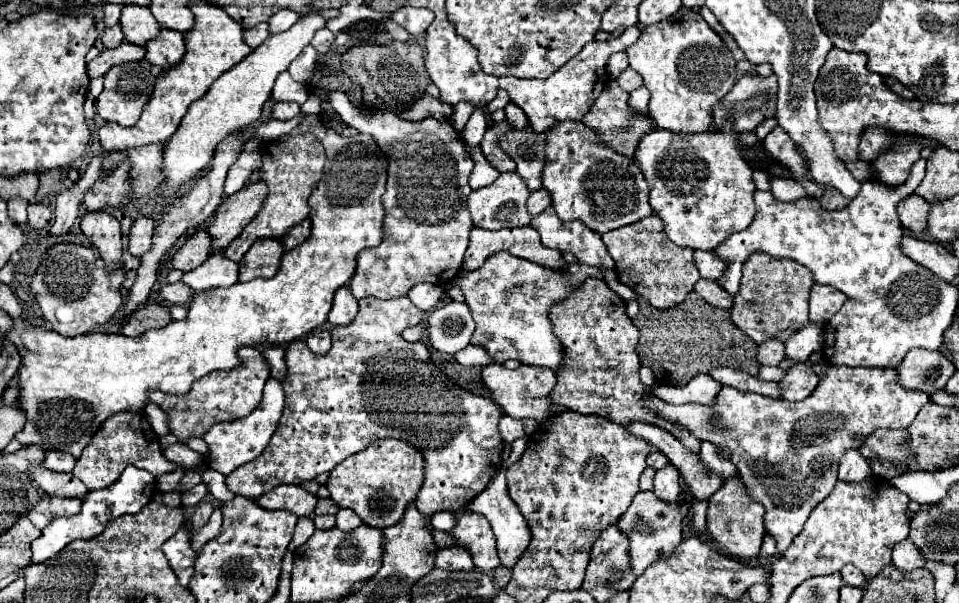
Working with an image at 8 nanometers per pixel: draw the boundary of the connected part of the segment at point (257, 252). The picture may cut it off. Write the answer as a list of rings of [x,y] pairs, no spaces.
[[[260,239],[240,261],[238,281],[246,283],[256,277],[272,277],[276,275],[276,267],[280,267],[280,257],[284,255],[284,247],[278,239]]]

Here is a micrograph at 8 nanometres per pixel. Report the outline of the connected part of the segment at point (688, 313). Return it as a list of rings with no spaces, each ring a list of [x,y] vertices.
[[[692,291],[684,303],[664,311],[652,309],[652,305],[648,305],[648,301],[642,296],[636,297],[636,301],[640,311],[632,321],[640,331],[638,357],[642,365],[654,371],[656,383],[686,385],[692,377],[708,373],[712,367],[744,369],[750,375],[758,375],[758,345],[732,323],[726,309],[712,307],[696,291]]]

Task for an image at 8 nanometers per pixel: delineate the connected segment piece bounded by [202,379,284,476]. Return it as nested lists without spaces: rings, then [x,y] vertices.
[[[270,379],[264,387],[264,399],[260,401],[260,405],[246,417],[242,419],[232,419],[232,421],[222,421],[214,427],[210,427],[204,433],[204,441],[210,447],[208,458],[206,460],[207,467],[228,476],[236,467],[252,461],[254,457],[258,457],[262,453],[262,449],[268,445],[270,437],[276,431],[278,419],[282,415],[284,409],[284,391],[282,391],[282,383]]]

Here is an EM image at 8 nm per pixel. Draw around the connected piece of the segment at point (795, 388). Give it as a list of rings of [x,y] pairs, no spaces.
[[[796,363],[778,385],[786,401],[802,401],[816,389],[818,381],[820,379],[816,377],[816,373],[812,373],[804,363]]]

